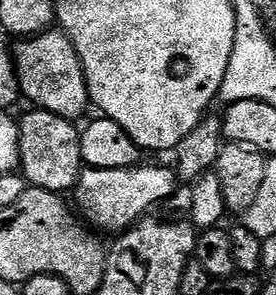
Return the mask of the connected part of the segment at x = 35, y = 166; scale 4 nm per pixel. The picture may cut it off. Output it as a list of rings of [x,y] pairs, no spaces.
[[[29,108],[29,111],[19,118],[19,170],[29,186],[38,186],[60,195],[64,195],[65,190],[72,191],[76,187],[83,169],[82,131],[73,126],[76,125],[70,119],[36,108]]]

